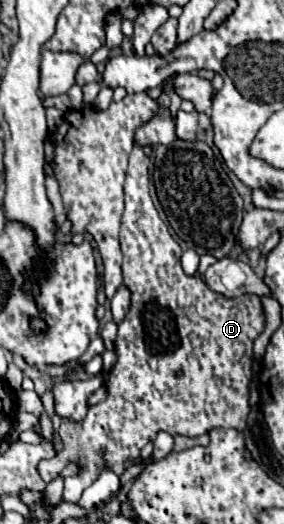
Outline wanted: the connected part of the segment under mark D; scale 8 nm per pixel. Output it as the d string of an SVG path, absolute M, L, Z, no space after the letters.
M136 147L130 153L130 167L126 173L126 209L120 227L120 245L124 253L122 273L124 285L132 293L130 311L118 325L118 337L114 341L116 363L108 375L108 397L90 407L82 421L62 419L58 435L64 449L56 461L40 461L40 475L44 481L58 477L66 461L80 461L84 457L84 473L64 479L64 501L78 503L82 491L90 487L104 469L114 471L118 477L130 463L140 461L140 451L148 441L154 441L158 431L180 433L186 437L198 437L214 427L246 429L248 417L248 385L252 379L252 343L264 329L264 311L260 297L242 295L226 299L214 293L198 275L186 275L180 267L180 245L172 239L168 227L162 223L152 199L150 199L151 162L146 153Z

